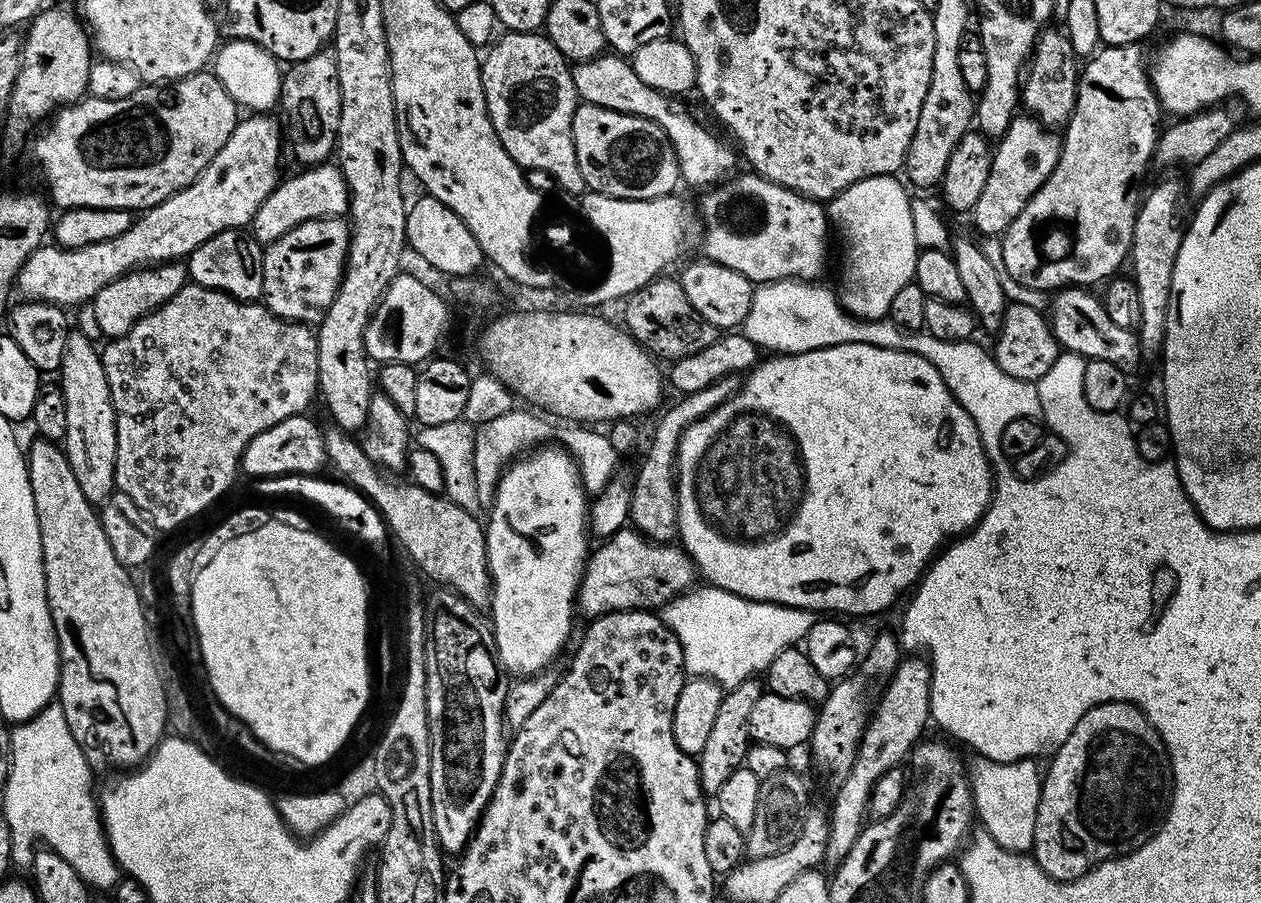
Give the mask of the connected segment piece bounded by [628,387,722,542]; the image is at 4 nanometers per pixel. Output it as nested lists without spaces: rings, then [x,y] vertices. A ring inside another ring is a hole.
[[[715,387],[700,389],[700,396],[688,398],[684,404],[681,400],[680,408],[671,412],[668,407],[663,411],[662,418],[656,424],[656,433],[652,436],[652,445],[640,464],[640,473],[636,481],[631,481],[632,501],[630,502],[630,524],[641,536],[652,542],[670,542],[677,537],[677,508],[674,467],[677,443],[685,429],[694,421],[700,420],[708,412],[712,412],[721,401],[721,395],[716,394]]]

